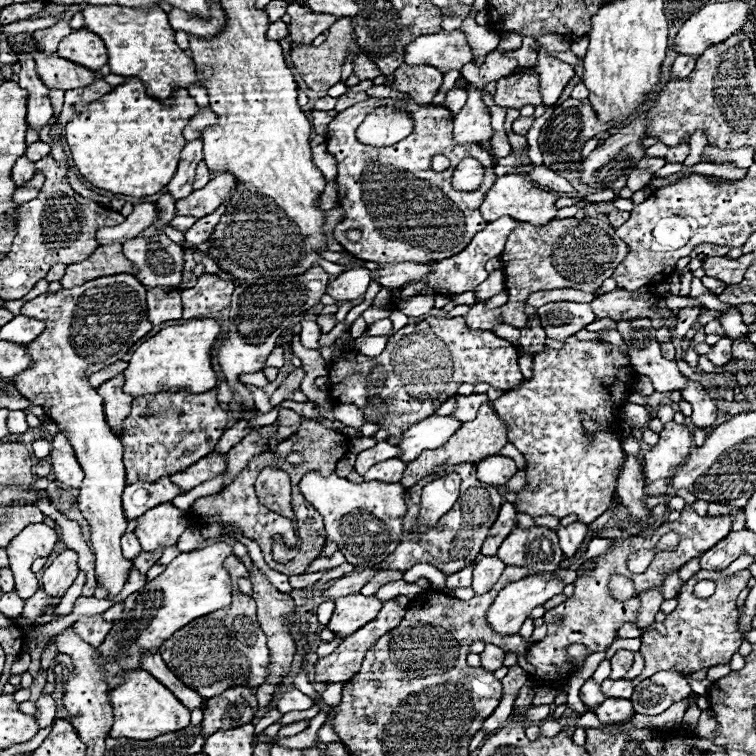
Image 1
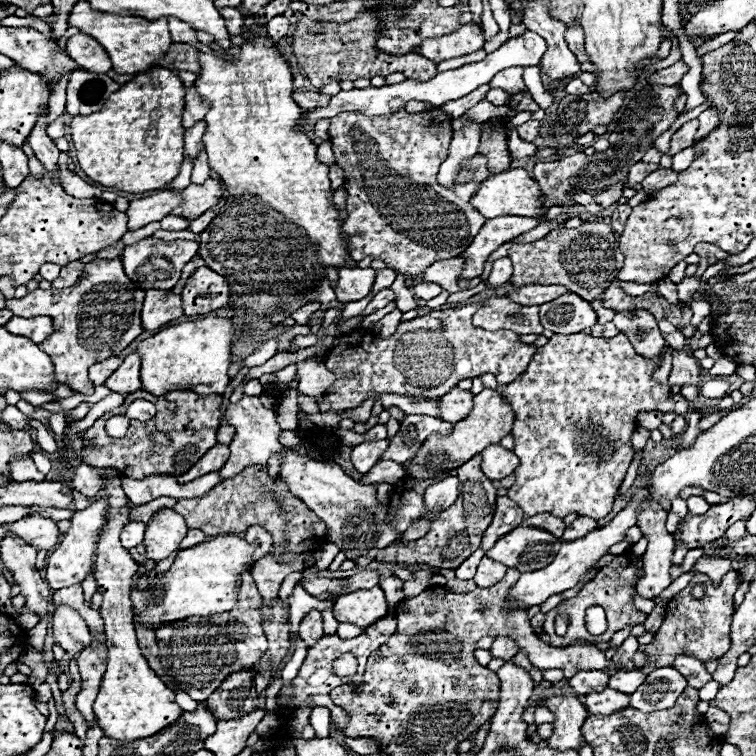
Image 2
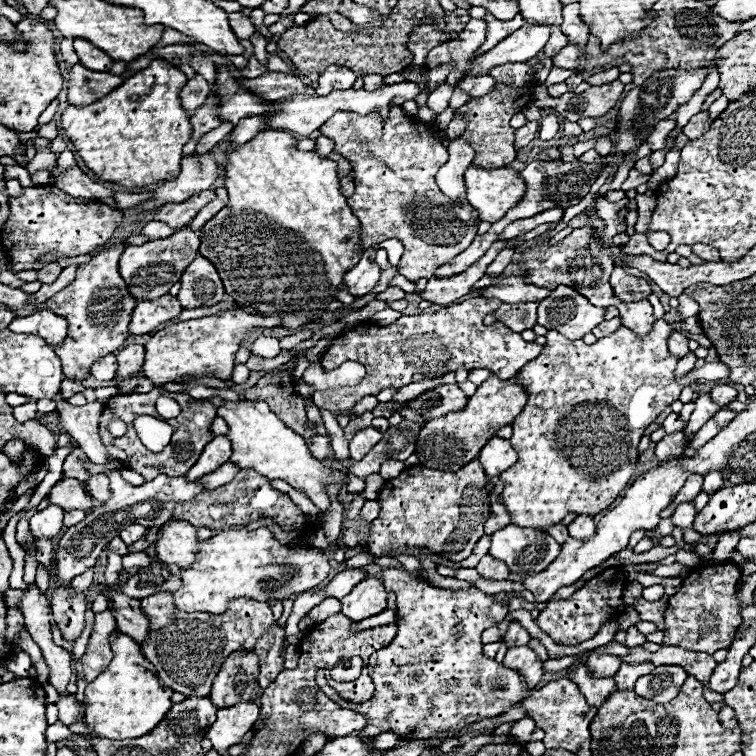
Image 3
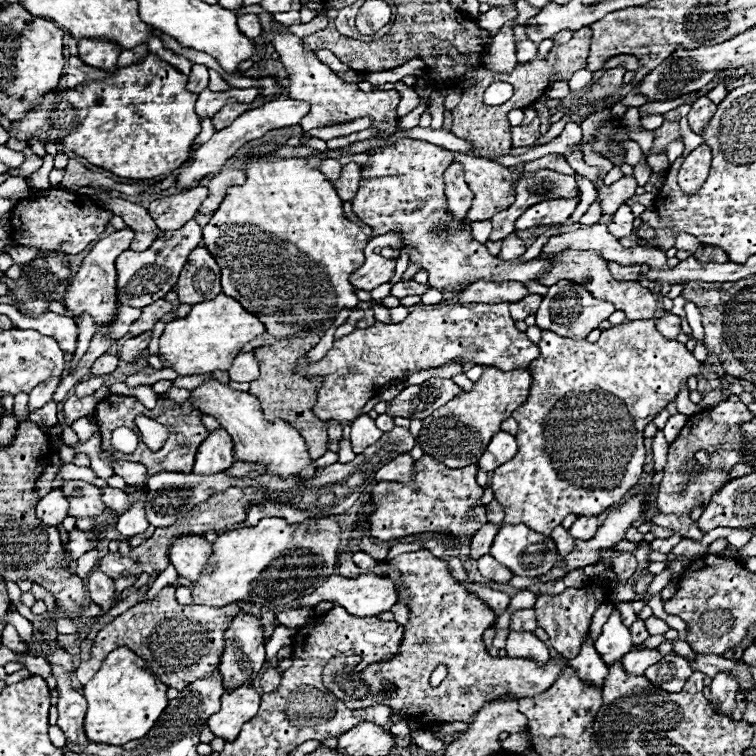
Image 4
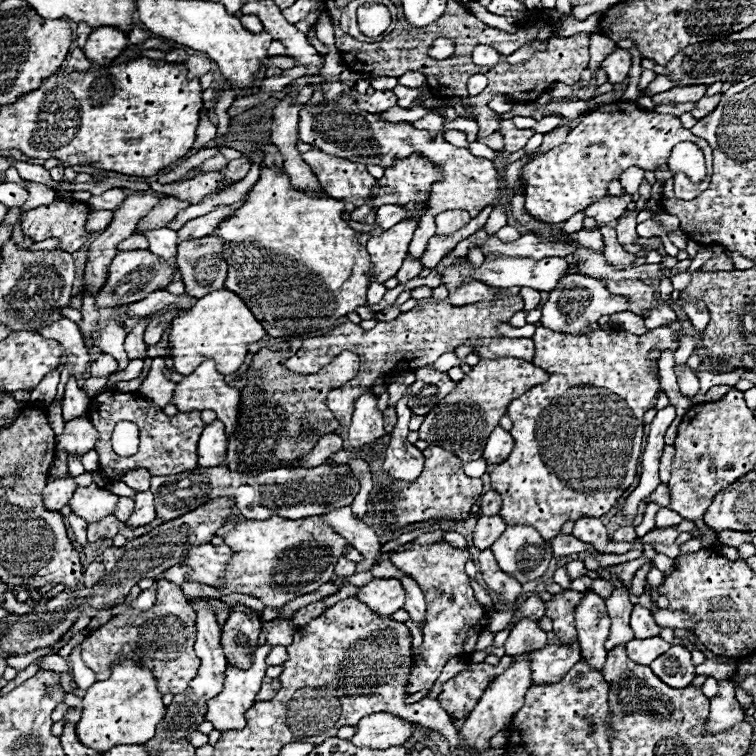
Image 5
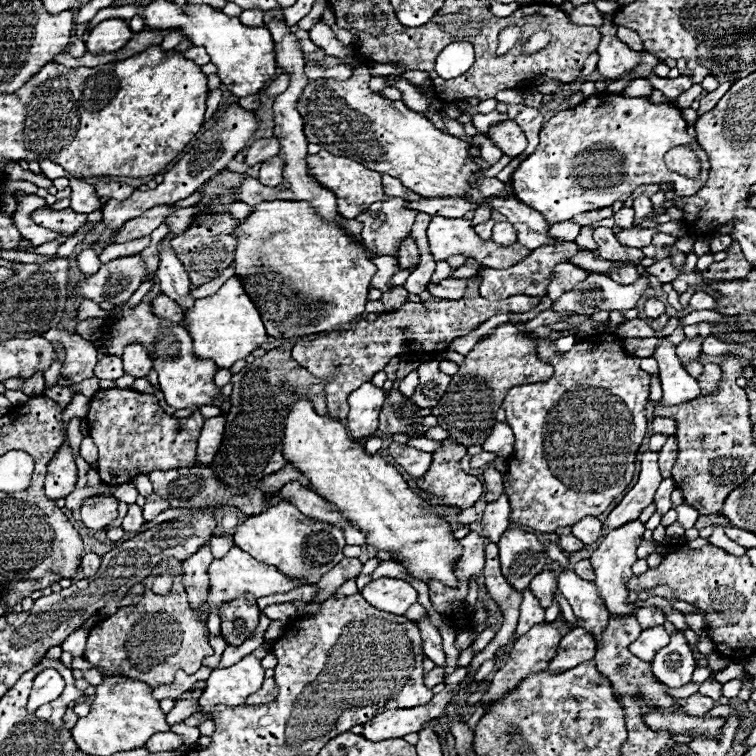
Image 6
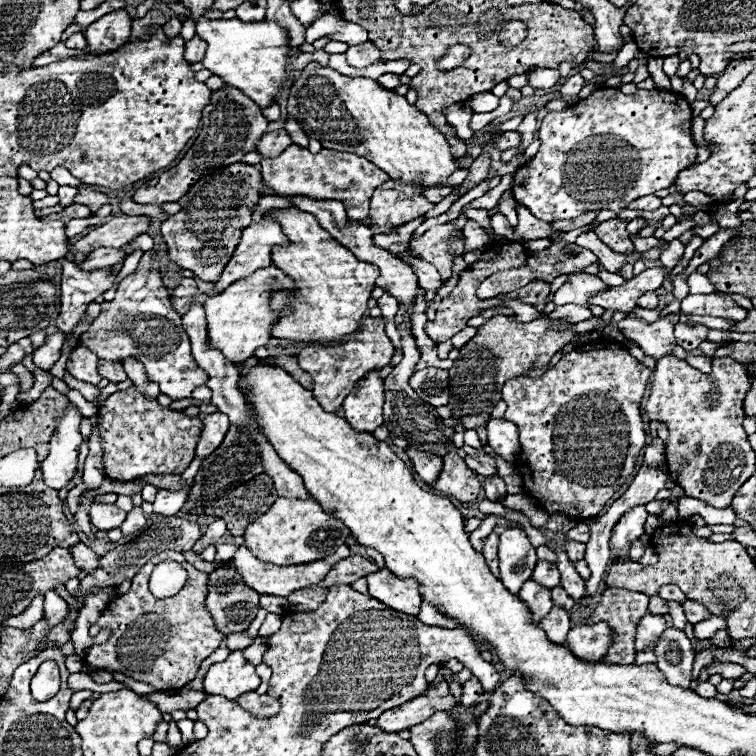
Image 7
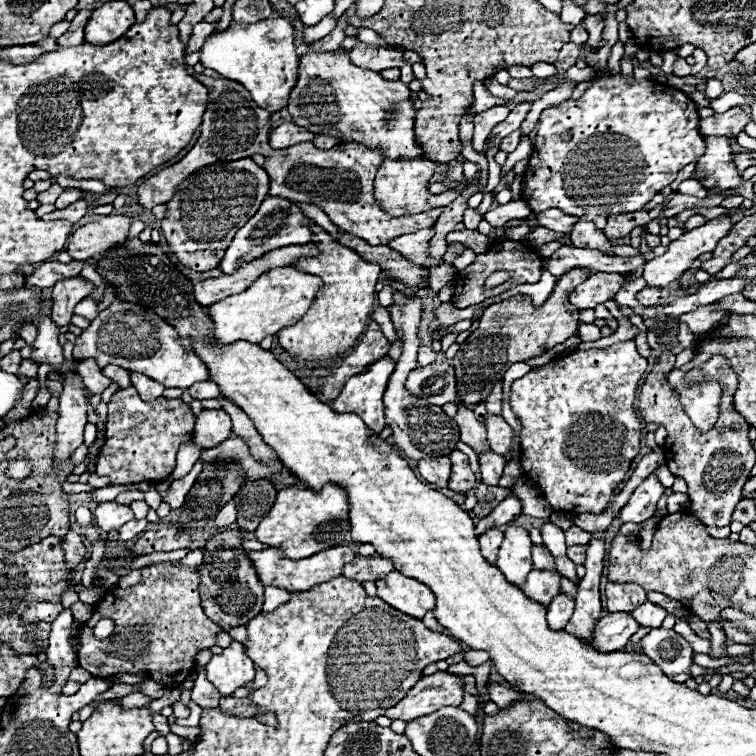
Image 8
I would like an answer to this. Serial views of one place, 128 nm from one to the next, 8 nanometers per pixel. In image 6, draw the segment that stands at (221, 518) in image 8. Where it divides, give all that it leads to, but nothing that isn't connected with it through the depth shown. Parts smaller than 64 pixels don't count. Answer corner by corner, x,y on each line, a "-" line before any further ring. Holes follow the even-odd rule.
202,546
196,554
182,562
182,584
186,586
188,602
194,610
198,610
208,598
208,566
212,562
210,546

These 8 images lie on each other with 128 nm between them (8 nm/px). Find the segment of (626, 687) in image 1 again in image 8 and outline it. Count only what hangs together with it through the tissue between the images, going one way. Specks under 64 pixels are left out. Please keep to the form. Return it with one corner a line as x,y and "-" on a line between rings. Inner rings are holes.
644,602
632,612
632,616
638,620
638,624
642,628
658,628
658,626
662,626
662,620
664,620
666,614
668,612
664,608
656,606
652,602

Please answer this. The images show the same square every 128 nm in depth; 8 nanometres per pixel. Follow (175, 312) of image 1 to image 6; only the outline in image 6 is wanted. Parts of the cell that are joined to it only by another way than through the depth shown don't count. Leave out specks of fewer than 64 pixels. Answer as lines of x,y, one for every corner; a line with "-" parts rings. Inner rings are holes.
132,342
124,348
124,354
122,354
122,360
124,360
124,370
126,374
134,376
134,378
144,378
150,374
152,370
152,360
148,356
148,350
144,348
144,344
140,342

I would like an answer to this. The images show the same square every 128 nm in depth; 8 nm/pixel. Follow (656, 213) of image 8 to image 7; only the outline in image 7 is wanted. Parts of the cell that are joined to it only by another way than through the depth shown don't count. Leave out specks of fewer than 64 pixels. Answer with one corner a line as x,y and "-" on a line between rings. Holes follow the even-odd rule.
612,218
612,220
602,222
594,232
614,252
620,252
620,254
632,254
634,252
634,246
630,242
630,234
626,232
626,222
620,222
618,218

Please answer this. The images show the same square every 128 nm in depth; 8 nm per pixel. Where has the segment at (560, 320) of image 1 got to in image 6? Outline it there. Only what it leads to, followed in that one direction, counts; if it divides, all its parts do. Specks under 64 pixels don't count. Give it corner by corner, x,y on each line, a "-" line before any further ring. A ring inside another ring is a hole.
588,274
588,280
564,292
560,300
552,302
554,312
560,316
592,316
600,310
630,310
636,308
642,292
648,288
648,278
640,276
636,284
620,286
604,274

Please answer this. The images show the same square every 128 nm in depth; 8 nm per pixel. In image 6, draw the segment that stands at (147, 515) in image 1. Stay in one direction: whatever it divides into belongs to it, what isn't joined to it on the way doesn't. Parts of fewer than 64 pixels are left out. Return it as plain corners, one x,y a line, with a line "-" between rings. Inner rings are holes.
232,546
230,552
224,558
214,558
210,568
208,568
208,576
210,576
210,586
212,592
209,593
208,601
210,614
208,617
207,628
212,634
221,635
221,620
218,613
218,606
226,600
232,600
234,596
242,596
244,592
252,592
256,598
262,596
270,596
270,594
280,594
280,592
290,592
294,588
300,586
300,582
290,580
286,576
282,576
274,566
266,566
256,562
252,556
248,556
246,552
242,552
240,548

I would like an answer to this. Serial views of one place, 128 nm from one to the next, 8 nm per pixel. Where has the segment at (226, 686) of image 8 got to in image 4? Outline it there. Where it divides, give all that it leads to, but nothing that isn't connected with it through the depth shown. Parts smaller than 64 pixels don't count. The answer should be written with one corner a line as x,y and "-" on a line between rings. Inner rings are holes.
276,624
274,634
272,634
272,636
268,638
268,642
266,642
266,658
272,660
282,646
290,646
292,640
294,640
294,634
296,634
296,632
294,632
292,628
288,628
288,626
284,626
284,624
-
240,686
222,696
222,706
208,718
208,728
224,742
236,740
242,726
258,714
260,694
252,686

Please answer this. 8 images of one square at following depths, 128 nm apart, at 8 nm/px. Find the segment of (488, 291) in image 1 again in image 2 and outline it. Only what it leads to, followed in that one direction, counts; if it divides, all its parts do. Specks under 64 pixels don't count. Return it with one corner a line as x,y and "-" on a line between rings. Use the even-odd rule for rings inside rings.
510,258
496,260
494,266
492,266
492,272
490,272
488,280
486,280
488,282
488,288
490,290
496,290
500,284
508,282
510,276
512,276
512,262
510,262

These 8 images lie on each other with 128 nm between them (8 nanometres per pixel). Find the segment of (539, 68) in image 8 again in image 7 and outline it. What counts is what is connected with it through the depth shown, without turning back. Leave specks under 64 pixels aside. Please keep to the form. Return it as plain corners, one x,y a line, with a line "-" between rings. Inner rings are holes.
532,70
528,74
528,84
532,88
548,90
556,84
556,80
558,80
558,70

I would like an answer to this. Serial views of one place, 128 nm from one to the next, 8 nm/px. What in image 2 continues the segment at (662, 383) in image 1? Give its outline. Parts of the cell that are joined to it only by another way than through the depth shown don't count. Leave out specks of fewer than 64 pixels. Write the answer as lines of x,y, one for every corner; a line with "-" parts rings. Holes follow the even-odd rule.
648,310
638,312
618,312
614,316
614,324
620,332
624,332
630,344
640,352
640,356
648,356
648,360
660,358
664,348
664,338
660,336
658,324

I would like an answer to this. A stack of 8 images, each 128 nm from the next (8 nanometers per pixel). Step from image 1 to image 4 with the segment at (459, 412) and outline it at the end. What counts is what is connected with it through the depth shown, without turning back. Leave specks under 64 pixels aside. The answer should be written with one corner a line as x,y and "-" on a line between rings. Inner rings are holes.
444,378
426,380
422,384
404,388
388,404
386,414
392,418
402,416
402,418
410,418
410,420
416,420
416,418
424,420
436,408
444,406
448,400
452,400
452,396
458,396
460,392
462,392
460,386
456,386
452,380
444,380

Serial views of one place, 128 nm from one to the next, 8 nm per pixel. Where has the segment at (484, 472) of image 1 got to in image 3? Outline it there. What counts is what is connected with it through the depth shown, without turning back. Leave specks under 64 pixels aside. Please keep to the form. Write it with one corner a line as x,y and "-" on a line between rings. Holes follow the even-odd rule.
494,436
480,452
478,460
484,466
484,472
488,478
500,476
502,472
506,472
506,468
510,468
512,464
516,464
518,454
514,452
514,448
510,446
510,440
498,438

